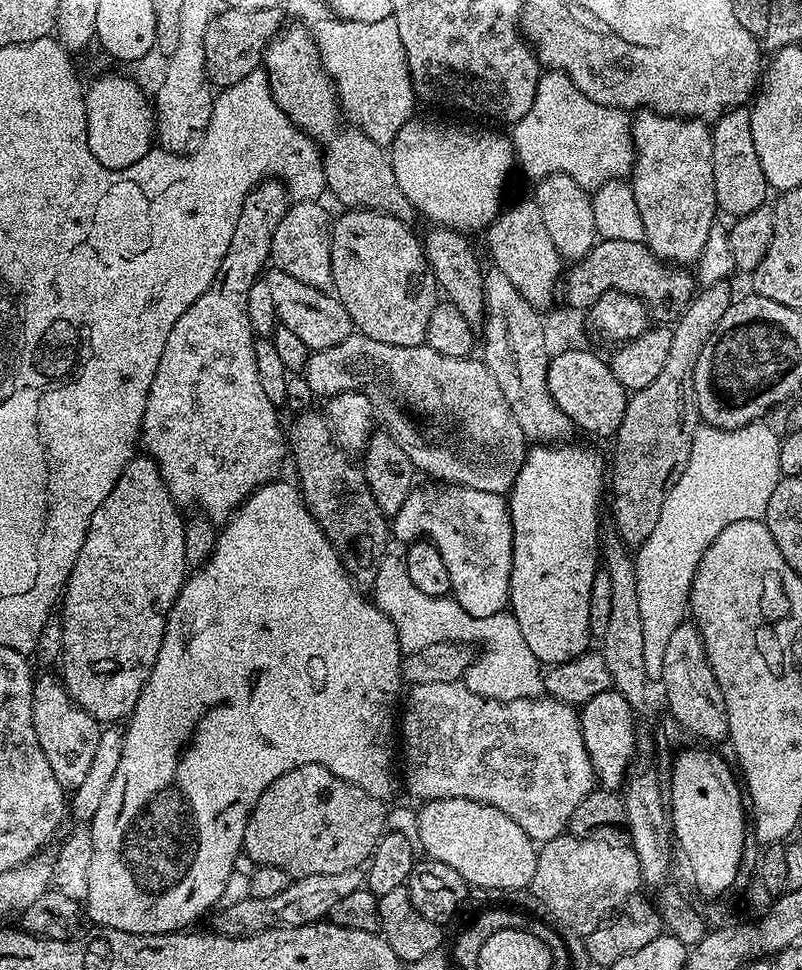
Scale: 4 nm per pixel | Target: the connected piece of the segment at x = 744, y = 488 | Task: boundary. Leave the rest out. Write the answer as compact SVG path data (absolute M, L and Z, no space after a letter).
M764 422L747 424L746 427L733 431L722 431L721 428L707 426L697 429L686 470L671 488L662 506L658 526L654 526L654 532L650 534L650 538L646 538L644 544L639 545L634 556L638 582L638 610L642 610L642 658L646 658L646 674L649 681L660 680L666 645L670 642L674 630L678 630L678 626L685 623L686 613L689 611L688 595L702 554L731 522L763 519L774 487L782 479L778 466L779 449L779 435L764 425Z

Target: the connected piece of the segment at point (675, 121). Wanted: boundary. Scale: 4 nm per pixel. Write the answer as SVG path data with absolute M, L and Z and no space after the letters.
M651 110L637 111L631 117L630 123L632 144L636 147L636 163L632 166L630 183L634 202L638 202L638 214L642 214L642 226L646 226L644 243L659 260L676 266L695 265L704 252L712 225L718 220L714 194L712 134L709 125L703 120L662 116Z

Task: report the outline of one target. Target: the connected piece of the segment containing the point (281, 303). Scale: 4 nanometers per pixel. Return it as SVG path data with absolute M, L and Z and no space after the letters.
M277 268L267 273L266 279L274 298L277 321L286 330L291 330L301 342L306 342L312 352L338 346L338 342L353 335L350 314L346 314L346 306L342 306L342 302L331 291L306 286L306 282L298 282L298 278L290 278L290 274L282 274L282 270Z

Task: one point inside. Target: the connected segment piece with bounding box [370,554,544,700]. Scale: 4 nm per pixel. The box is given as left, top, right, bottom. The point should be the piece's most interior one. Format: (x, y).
(507, 670)

